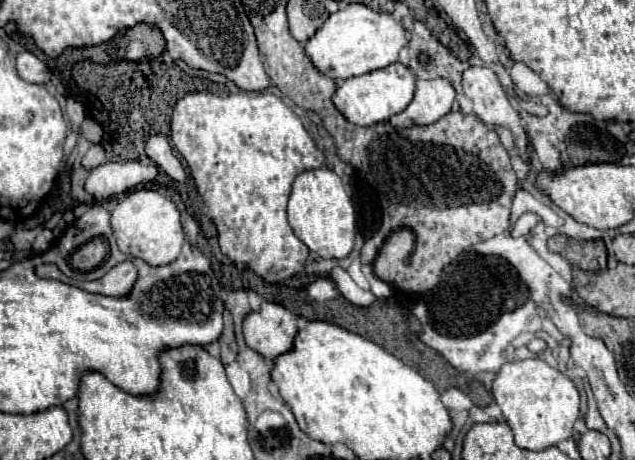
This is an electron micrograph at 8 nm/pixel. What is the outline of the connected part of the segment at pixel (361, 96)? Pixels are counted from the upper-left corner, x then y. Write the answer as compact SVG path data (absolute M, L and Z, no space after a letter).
M394 62L382 70L374 70L362 76L348 78L342 86L338 86L334 94L334 104L344 114L344 118L350 120L352 124L372 126L372 124L388 120L396 112L402 112L412 102L414 92L416 92L414 72L408 66Z

